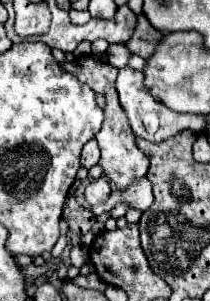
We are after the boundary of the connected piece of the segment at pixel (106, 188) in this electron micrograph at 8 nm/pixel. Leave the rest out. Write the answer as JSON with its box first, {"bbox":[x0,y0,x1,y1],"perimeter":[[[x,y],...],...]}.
{"bbox":[84,178,110,206],"perimeter":[[[104,178],[94,180],[94,182],[90,182],[90,184],[86,186],[84,196],[86,196],[86,200],[88,200],[90,206],[102,204],[102,202],[106,202],[108,196],[110,196],[110,184],[108,184]]]}

